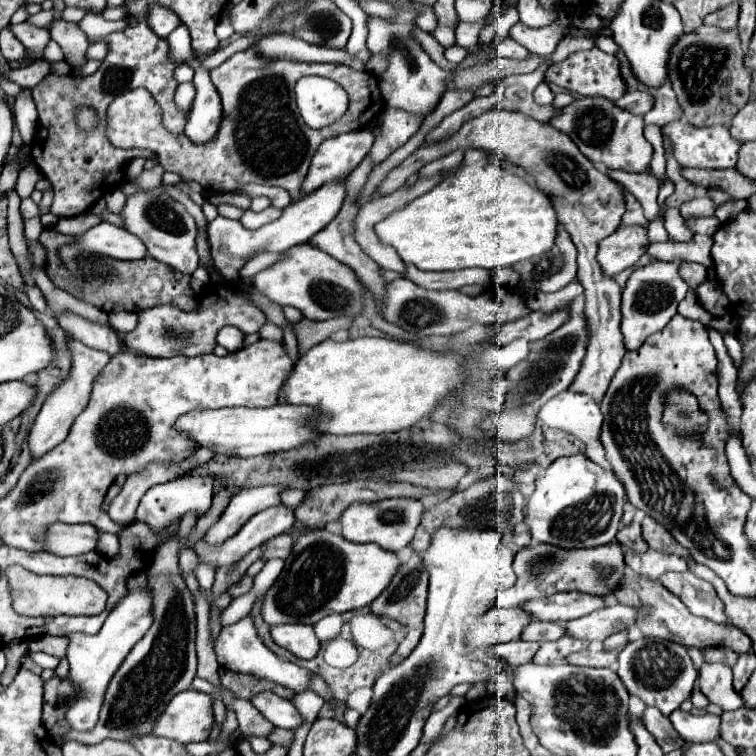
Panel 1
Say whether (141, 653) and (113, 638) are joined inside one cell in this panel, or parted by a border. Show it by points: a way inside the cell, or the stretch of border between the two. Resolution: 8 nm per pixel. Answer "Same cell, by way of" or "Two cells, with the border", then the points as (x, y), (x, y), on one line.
Two cells, with the border (105, 696), (114, 674), (122, 665), (130, 650), (136, 645), (136, 642), (142, 639), (142, 636), (148, 632), (152, 625), (151, 597)

